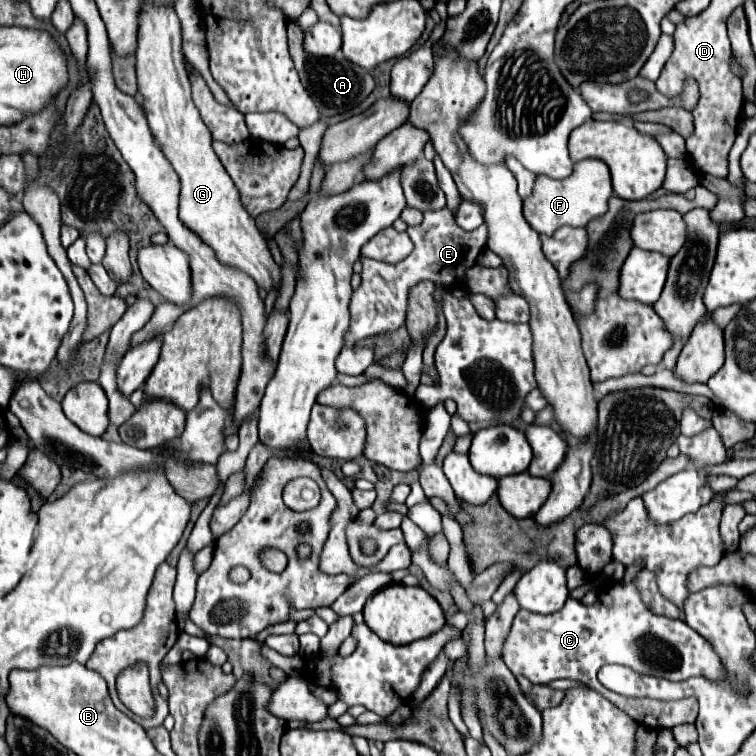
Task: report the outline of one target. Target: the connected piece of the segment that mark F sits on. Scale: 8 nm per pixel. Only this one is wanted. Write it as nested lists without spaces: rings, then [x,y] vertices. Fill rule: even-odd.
[[[583,160],[575,164],[573,174],[565,180],[537,176],[533,194],[523,202],[523,216],[539,234],[551,236],[561,226],[587,226],[593,218],[603,216],[607,212],[607,200],[611,194],[613,188],[607,164],[601,160]]]

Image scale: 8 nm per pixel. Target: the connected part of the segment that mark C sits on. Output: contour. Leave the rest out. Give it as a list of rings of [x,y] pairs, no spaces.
[[[615,582],[599,590],[595,604],[589,606],[569,598],[559,612],[547,616],[519,610],[505,640],[503,662],[515,676],[525,674],[525,678],[533,684],[549,684],[555,678],[571,678],[585,682],[587,686],[591,682],[593,690],[603,694],[617,708],[625,710],[639,724],[655,730],[695,722],[697,700],[619,696],[597,680],[597,672],[605,664],[621,664],[639,674],[651,674],[669,682],[681,682],[691,676],[705,676],[709,680],[725,676],[725,668],[713,648],[683,620],[653,614],[641,600],[641,592],[635,582]]]

